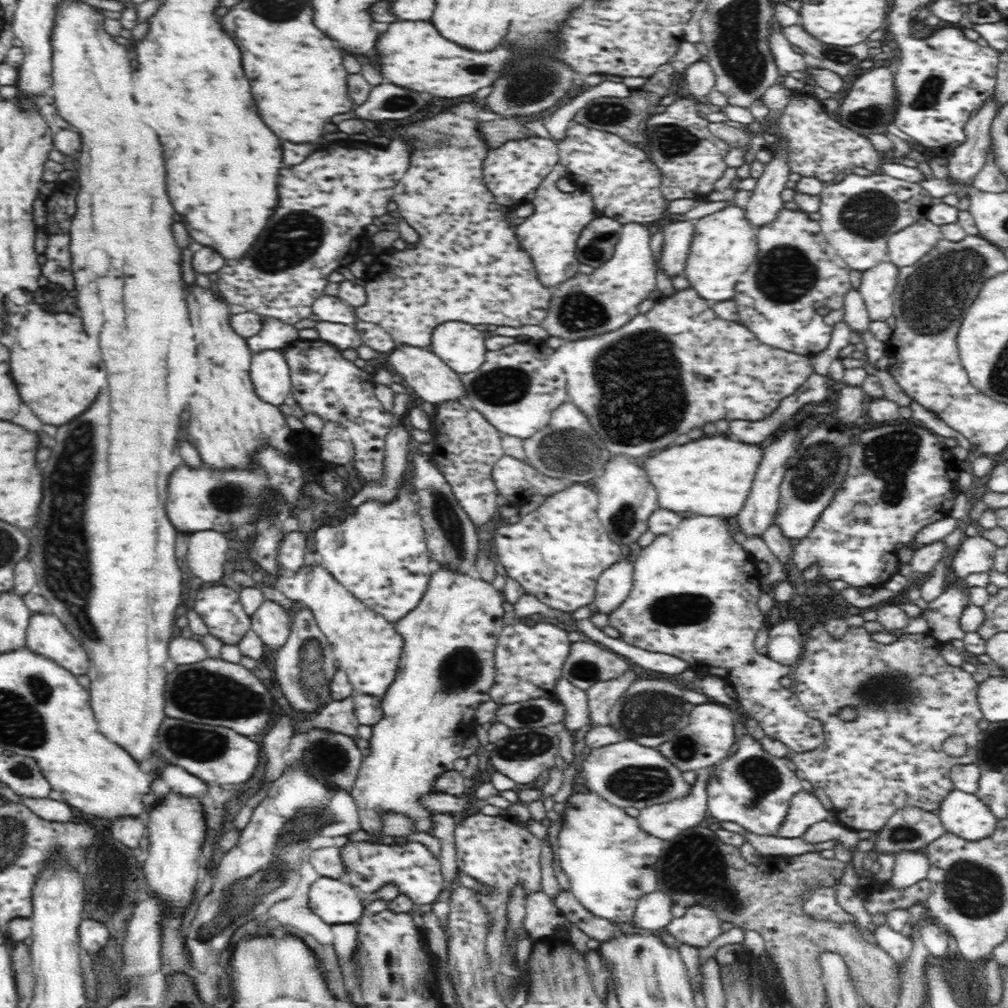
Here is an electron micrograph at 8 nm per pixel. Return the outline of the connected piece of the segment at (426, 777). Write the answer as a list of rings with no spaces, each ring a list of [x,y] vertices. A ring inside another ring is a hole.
[[[440,570],[438,574],[430,576],[430,584],[427,585],[427,590],[423,594],[422,601],[418,606],[403,616],[398,622],[396,622],[396,629],[400,635],[402,635],[404,648],[401,652],[397,673],[393,683],[389,686],[389,690],[385,692],[385,695],[380,699],[382,705],[383,717],[375,725],[372,725],[372,735],[367,739],[368,741],[368,754],[366,754],[361,760],[360,772],[356,778],[356,782],[352,786],[352,797],[356,803],[356,808],[359,810],[359,820],[361,823],[361,829],[369,833],[370,835],[382,835],[385,830],[385,815],[404,815],[406,819],[412,821],[412,831],[414,833],[431,833],[434,831],[436,824],[434,823],[434,816],[438,815],[438,812],[430,812],[430,810],[424,809],[417,800],[427,794],[435,794],[436,791],[434,784],[438,782],[438,778],[448,772],[448,770],[454,770],[454,762],[458,758],[462,757],[462,746],[465,740],[470,734],[469,728],[474,725],[474,714],[477,708],[480,708],[480,704],[491,700],[490,688],[494,686],[494,680],[496,676],[495,667],[495,648],[498,642],[498,636],[502,632],[505,626],[502,623],[502,617],[504,614],[505,598],[500,594],[492,583],[488,583],[480,577],[470,577],[460,571],[452,570]]]

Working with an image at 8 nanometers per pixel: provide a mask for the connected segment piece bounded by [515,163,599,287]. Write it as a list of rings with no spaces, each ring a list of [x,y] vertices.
[[[560,163],[556,164],[536,189],[536,196],[531,201],[530,218],[515,226],[519,246],[530,255],[537,278],[546,287],[554,287],[580,273],[581,263],[575,255],[578,236],[583,228],[599,215],[589,193],[580,192],[578,189],[574,192],[562,192],[556,188],[556,181],[565,175],[566,168],[562,168]]]

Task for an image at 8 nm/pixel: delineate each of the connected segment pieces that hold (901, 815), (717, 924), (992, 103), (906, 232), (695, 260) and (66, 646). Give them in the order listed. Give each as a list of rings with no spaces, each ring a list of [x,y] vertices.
[[[908,806],[894,812],[872,840],[878,853],[897,854],[926,848],[944,834],[946,830],[936,813]]]
[[[694,903],[680,917],[674,917],[666,928],[654,930],[659,936],[670,931],[681,945],[691,945],[703,949],[714,942],[721,934],[724,919],[718,918],[714,910],[702,903]]]
[[[992,96],[969,118],[965,126],[965,142],[953,148],[949,156],[947,167],[952,176],[951,182],[969,182],[986,164],[990,128],[999,107],[998,99]]]
[[[928,219],[918,220],[888,237],[887,260],[899,268],[912,266],[942,239],[944,235],[937,224]]]
[[[733,204],[694,220],[694,226],[695,234],[682,273],[690,281],[690,287],[698,290],[699,298],[716,302],[732,300],[738,276],[748,270],[758,254],[756,226],[750,223],[743,208]]]
[[[52,612],[31,613],[26,634],[27,650],[38,652],[58,661],[74,675],[84,674],[89,667],[89,660],[82,645],[63,622]]]

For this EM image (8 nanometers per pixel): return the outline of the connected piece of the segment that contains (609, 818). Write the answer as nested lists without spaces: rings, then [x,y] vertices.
[[[588,782],[583,787],[578,787],[574,783],[572,793],[560,809],[563,815],[558,838],[558,856],[562,869],[568,876],[571,894],[574,894],[592,915],[608,919],[610,922],[613,920],[630,922],[634,918],[639,899],[658,886],[658,876],[656,876],[658,873],[654,864],[662,854],[664,840],[656,840],[652,834],[644,832],[637,818],[630,817],[624,809],[595,794]]]

